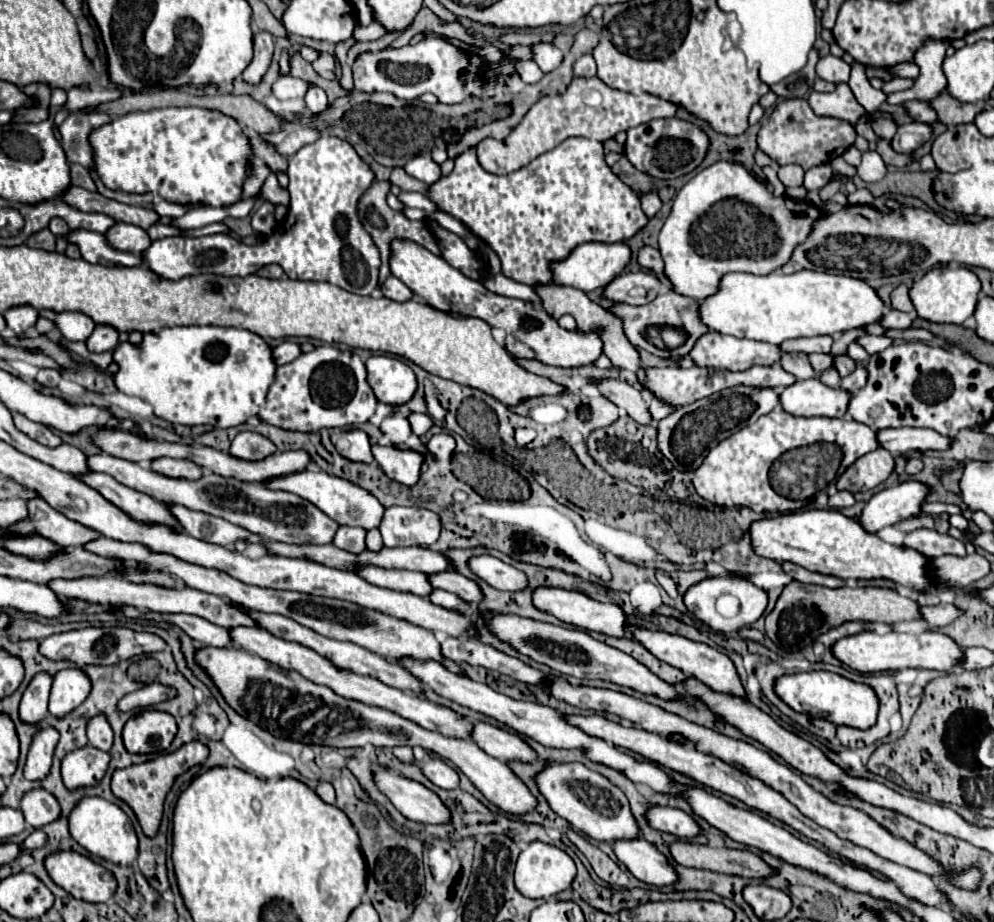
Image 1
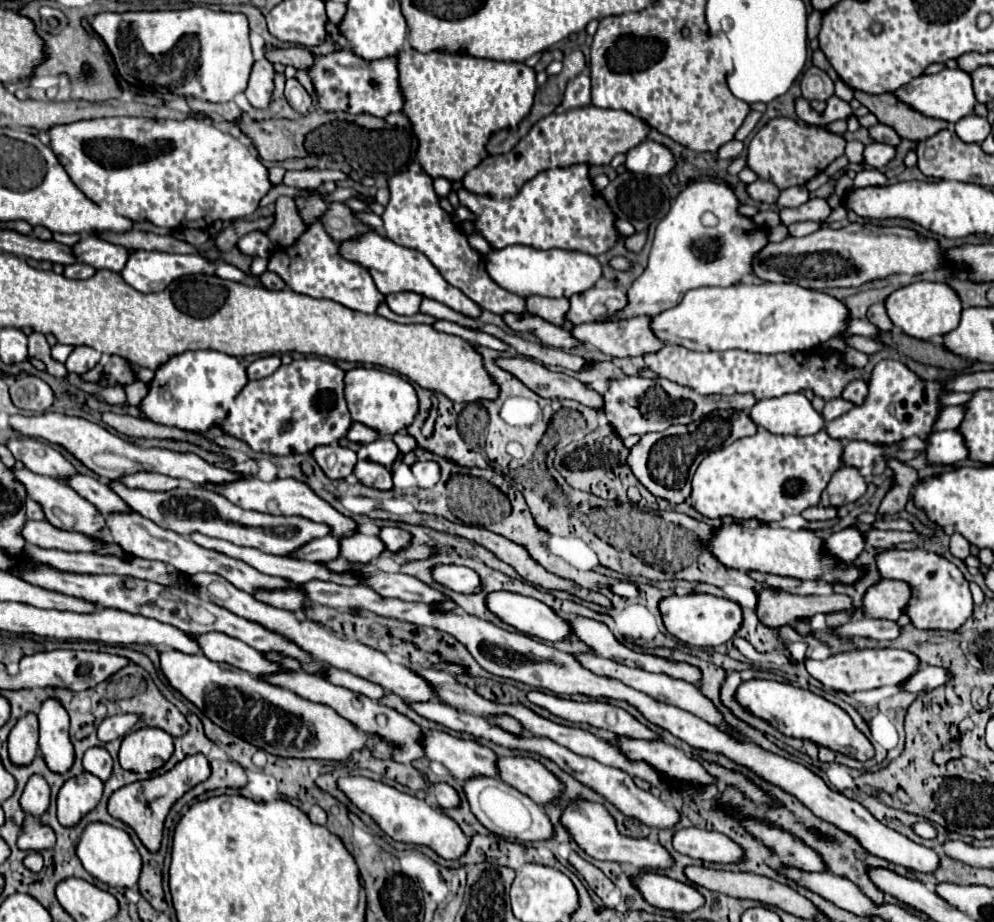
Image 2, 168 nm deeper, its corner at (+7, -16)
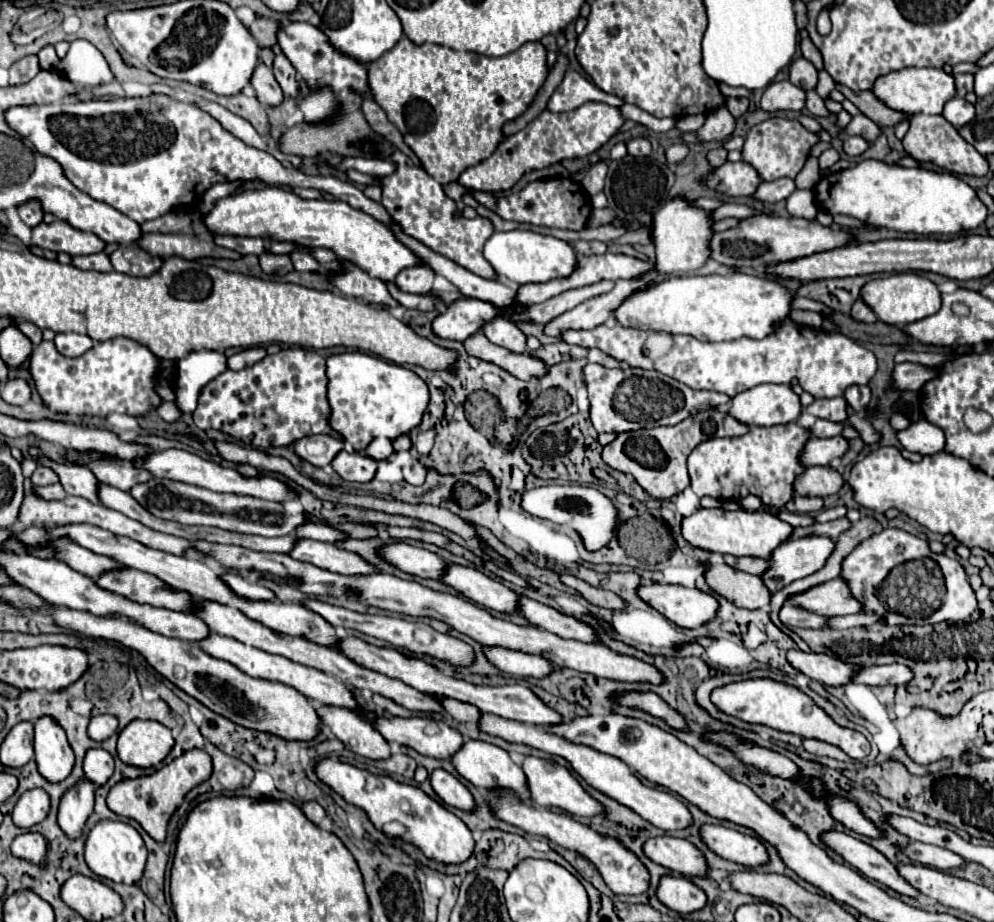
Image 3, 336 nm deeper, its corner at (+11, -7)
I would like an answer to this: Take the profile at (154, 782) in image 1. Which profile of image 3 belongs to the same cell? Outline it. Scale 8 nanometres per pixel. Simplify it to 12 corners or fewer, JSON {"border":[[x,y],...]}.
{"border":[[191,749],[107,795],[117,815],[155,841],[185,793],[209,779],[211,757]]}

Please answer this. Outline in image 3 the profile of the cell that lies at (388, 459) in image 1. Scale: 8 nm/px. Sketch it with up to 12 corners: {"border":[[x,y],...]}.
{"border":[[341,451],[333,469],[345,481],[367,483],[377,473],[377,461],[363,453]]}

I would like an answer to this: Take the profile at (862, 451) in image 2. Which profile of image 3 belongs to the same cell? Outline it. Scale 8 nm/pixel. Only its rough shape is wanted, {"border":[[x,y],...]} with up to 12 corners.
{"border":[[809,439],[801,463],[829,465],[849,451],[849,439]]}

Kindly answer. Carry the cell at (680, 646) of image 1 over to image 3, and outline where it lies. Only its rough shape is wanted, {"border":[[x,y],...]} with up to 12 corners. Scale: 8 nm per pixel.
{"border":[[521,597],[529,623],[563,639],[601,643],[597,631],[535,599]]}

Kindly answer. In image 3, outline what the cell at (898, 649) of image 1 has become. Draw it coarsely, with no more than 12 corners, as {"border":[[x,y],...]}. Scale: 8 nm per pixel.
{"border":[[791,649],[787,661],[823,685],[847,685],[861,671],[827,653]]}

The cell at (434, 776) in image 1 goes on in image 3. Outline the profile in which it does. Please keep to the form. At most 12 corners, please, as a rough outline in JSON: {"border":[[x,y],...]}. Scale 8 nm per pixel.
{"border":[[443,769],[431,773],[433,791],[443,803],[471,811],[469,789]]}

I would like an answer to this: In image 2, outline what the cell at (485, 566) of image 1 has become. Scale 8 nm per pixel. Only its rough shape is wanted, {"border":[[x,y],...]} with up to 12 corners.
{"border":[[465,566],[431,568],[433,580],[453,592],[479,592],[479,576]]}

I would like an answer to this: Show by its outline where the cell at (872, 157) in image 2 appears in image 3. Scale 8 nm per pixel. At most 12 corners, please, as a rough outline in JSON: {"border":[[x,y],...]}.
{"border":[[845,137],[847,155],[863,155],[869,143],[863,137]]}

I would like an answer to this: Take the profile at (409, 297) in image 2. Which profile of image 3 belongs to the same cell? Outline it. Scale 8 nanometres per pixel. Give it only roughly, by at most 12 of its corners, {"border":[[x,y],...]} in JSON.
{"border":[[411,267],[395,277],[405,293],[429,293],[433,269]]}

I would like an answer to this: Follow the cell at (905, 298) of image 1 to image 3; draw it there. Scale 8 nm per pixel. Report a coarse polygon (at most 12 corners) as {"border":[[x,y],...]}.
{"border":[[861,299],[853,303],[851,317],[875,323],[877,315]]}

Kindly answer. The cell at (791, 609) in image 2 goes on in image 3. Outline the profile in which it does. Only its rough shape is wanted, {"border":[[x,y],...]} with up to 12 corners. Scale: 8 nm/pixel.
{"border":[[709,563],[715,593],[737,607],[771,603],[763,579],[725,563]]}

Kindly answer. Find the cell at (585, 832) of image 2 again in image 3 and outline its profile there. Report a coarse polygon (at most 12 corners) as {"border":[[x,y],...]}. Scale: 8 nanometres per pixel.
{"border":[[653,837],[643,853],[685,877],[703,877],[705,859],[685,839]]}

